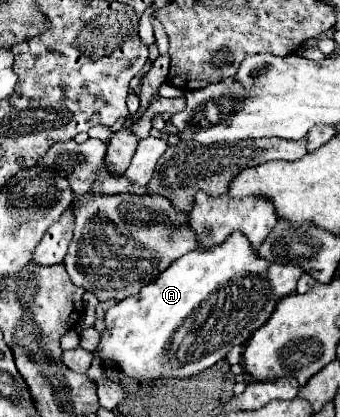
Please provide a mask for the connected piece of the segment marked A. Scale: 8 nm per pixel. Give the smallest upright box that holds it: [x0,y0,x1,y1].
[96,232,304,382]

